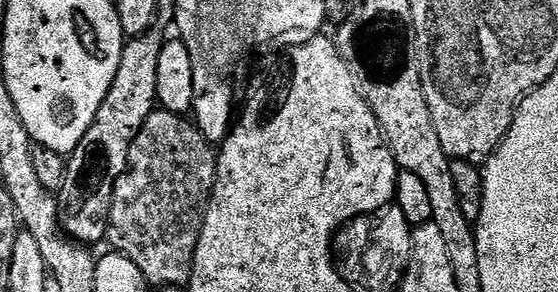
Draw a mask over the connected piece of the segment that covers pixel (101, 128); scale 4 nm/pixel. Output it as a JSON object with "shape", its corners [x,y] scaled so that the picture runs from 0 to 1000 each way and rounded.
{"shape":[[[281,103],[258,110],[253,123],[226,134],[224,168],[213,199],[213,240],[206,240],[206,281],[199,281],[199,308],[192,308],[192,336],[185,336],[185,363],[177,363],[177,390],[170,390],[170,418],[149,459],[136,531],[145,534],[140,562],[118,558],[116,616],[138,616],[138,644],[145,644],[145,699],[138,699],[138,726],[131,747],[113,771],[116,808],[154,842],[168,842],[190,818],[195,791],[195,723],[206,664],[206,623],[224,592],[231,551],[231,517],[263,404],[283,366],[281,281],[285,271],[285,171],[292,171],[297,127],[287,123]]]}

